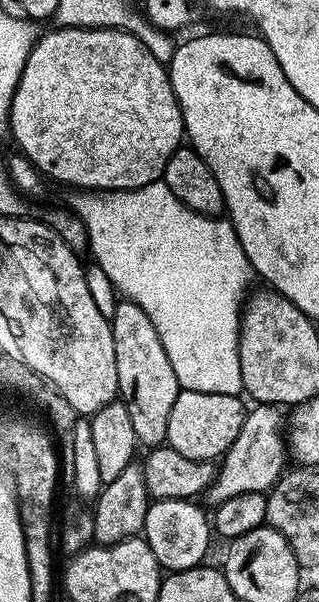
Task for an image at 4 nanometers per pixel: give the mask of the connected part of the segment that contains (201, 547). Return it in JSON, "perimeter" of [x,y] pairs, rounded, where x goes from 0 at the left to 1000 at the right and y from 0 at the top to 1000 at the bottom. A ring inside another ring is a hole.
{"perimeter":[[[480,829],[467,837],[448,880],[455,904],[486,919],[492,937],[520,950],[583,949],[633,940],[655,915],[661,862],[646,844],[602,829]]]}

